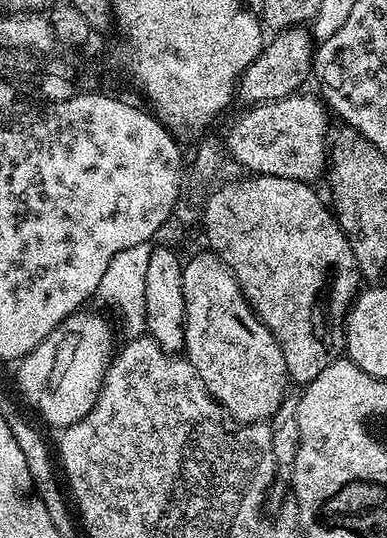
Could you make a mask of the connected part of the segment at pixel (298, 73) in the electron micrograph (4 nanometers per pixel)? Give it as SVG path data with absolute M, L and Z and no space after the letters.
M291 26L289 30L280 30L273 35L274 39L263 45L260 56L243 72L238 79L236 98L242 106L249 108L262 103L280 101L290 94L303 89L302 81L311 77L314 69L315 39L306 26Z

